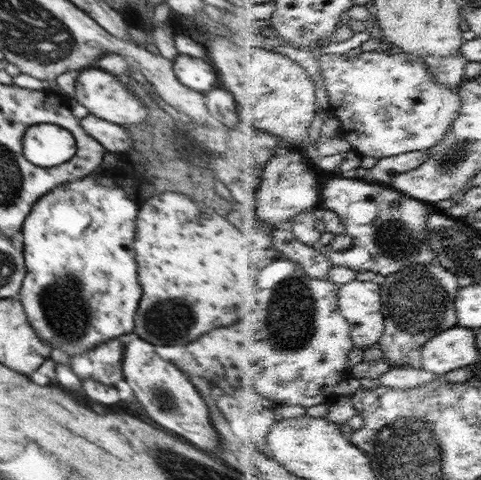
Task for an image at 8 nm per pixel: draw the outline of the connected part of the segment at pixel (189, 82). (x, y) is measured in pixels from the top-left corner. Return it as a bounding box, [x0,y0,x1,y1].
[173,54,220,93]

